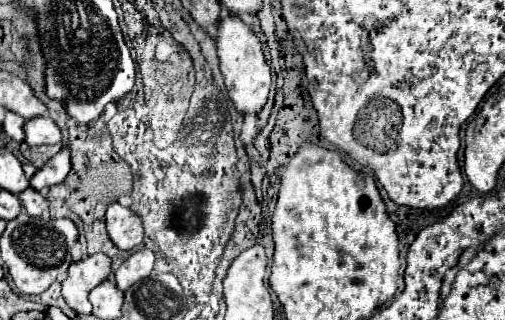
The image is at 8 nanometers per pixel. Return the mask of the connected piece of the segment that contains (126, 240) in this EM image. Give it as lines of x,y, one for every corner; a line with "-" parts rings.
114,202
106,210
106,226
108,236
116,244
116,248
134,250
138,244
142,244
144,238
142,220
130,208
124,208
118,202

